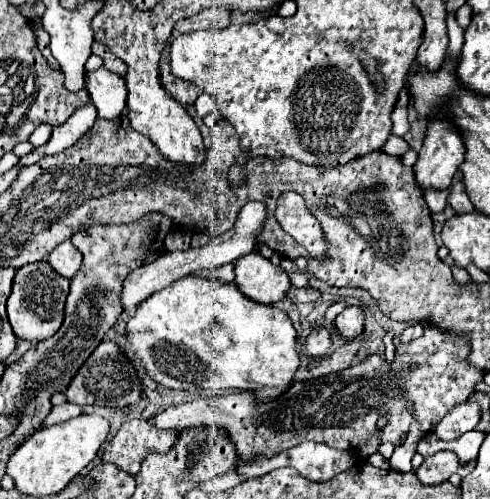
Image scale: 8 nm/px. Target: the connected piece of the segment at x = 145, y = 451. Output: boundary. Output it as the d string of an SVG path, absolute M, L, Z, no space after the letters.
M135 419L126 421L122 424L119 432L115 434L115 438L105 446L103 452L103 462L111 462L115 464L119 470L135 476L141 468L141 462L151 454L167 454L173 444L177 442L179 432L177 430L155 430L153 419Z

